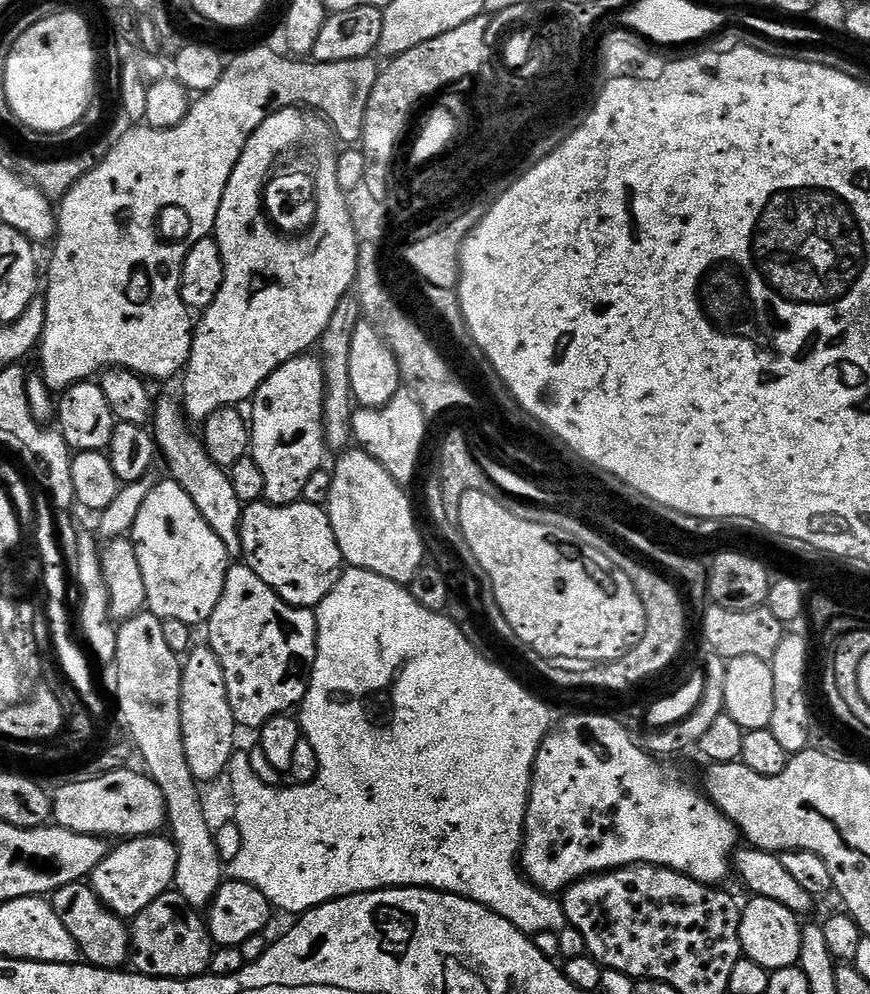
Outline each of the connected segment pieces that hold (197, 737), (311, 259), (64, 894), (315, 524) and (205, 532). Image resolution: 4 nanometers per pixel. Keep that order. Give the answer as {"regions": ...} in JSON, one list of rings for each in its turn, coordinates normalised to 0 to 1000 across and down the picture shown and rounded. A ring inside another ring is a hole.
{"regions":[[[[238,650],[222,651],[215,660],[210,661],[207,673],[207,717],[209,718],[209,751],[214,751],[214,767],[218,767],[218,779],[228,787],[248,785],[259,780],[262,768],[267,766],[267,758],[272,756],[271,736],[274,729],[264,714],[264,706],[260,702],[260,678],[255,678],[255,666],[251,666],[251,658]]],[[[325,109],[318,113],[313,113],[306,119],[306,123],[301,123],[301,127],[297,127],[297,131],[292,135],[287,135],[287,139],[283,143],[283,147],[278,151],[278,155],[274,159],[274,163],[269,167],[269,175],[264,175],[264,183],[260,183],[260,192],[255,195],[255,207],[251,207],[251,219],[246,230],[246,240],[251,243],[251,252],[255,252],[255,268],[257,269],[257,279],[255,280],[255,292],[251,292],[251,300],[246,300],[246,304],[240,310],[233,311],[231,320],[224,327],[221,335],[221,355],[216,361],[216,366],[209,375],[209,383],[211,382],[211,402],[209,401],[209,413],[217,424],[238,425],[238,423],[247,416],[253,410],[264,410],[276,408],[289,403],[294,397],[294,393],[301,388],[301,384],[306,384],[306,380],[310,380],[310,376],[315,376],[315,372],[320,372],[322,368],[329,364],[333,364],[340,358],[351,357],[355,352],[362,351],[368,345],[370,336],[378,326],[380,318],[384,317],[384,311],[389,308],[389,304],[393,304],[395,298],[401,297],[406,293],[409,284],[409,273],[411,272],[411,264],[414,263],[414,243],[415,238],[411,236],[411,225],[405,222],[405,213],[400,210],[400,201],[395,198],[395,193],[391,190],[391,173],[386,170],[386,161],[382,157],[372,157],[363,165],[363,173],[361,172],[361,188],[363,191],[363,222],[359,228],[353,230],[348,235],[341,236],[339,239],[332,239],[330,236],[323,235],[310,224],[301,204],[303,196],[303,186],[308,184],[314,176],[313,168],[317,165],[317,157],[322,157],[325,153],[331,153],[334,149],[340,149],[354,137],[354,117],[353,112],[345,109]]],[[[93,887],[71,891],[59,898],[60,914],[71,924],[71,932],[80,936],[85,948],[92,954],[92,961],[107,974],[138,976],[148,969],[152,961],[152,940],[144,923],[131,920],[113,903],[105,888]]],[[[300,505],[298,507],[286,507],[280,512],[276,522],[276,555],[279,566],[284,567],[310,594],[315,594],[331,608],[340,612],[362,613],[364,608],[384,594],[392,575],[398,568],[393,553],[389,553],[389,541],[384,537],[384,529],[379,529],[379,521],[376,514],[366,507],[352,507],[341,505],[320,509]]],[[[190,481],[185,487],[176,486],[168,505],[163,505],[163,513],[159,513],[159,521],[152,530],[149,542],[159,557],[159,569],[163,569],[163,586],[168,586],[169,615],[177,617],[183,624],[214,626],[222,630],[238,629],[260,590],[264,556],[255,541],[251,541],[251,537],[241,533],[237,521],[228,517],[228,509],[223,509],[213,491],[197,481]]]]}

